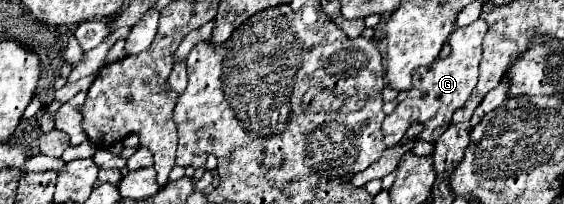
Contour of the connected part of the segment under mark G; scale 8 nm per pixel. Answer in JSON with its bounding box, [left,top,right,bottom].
[382,18,488,146]

